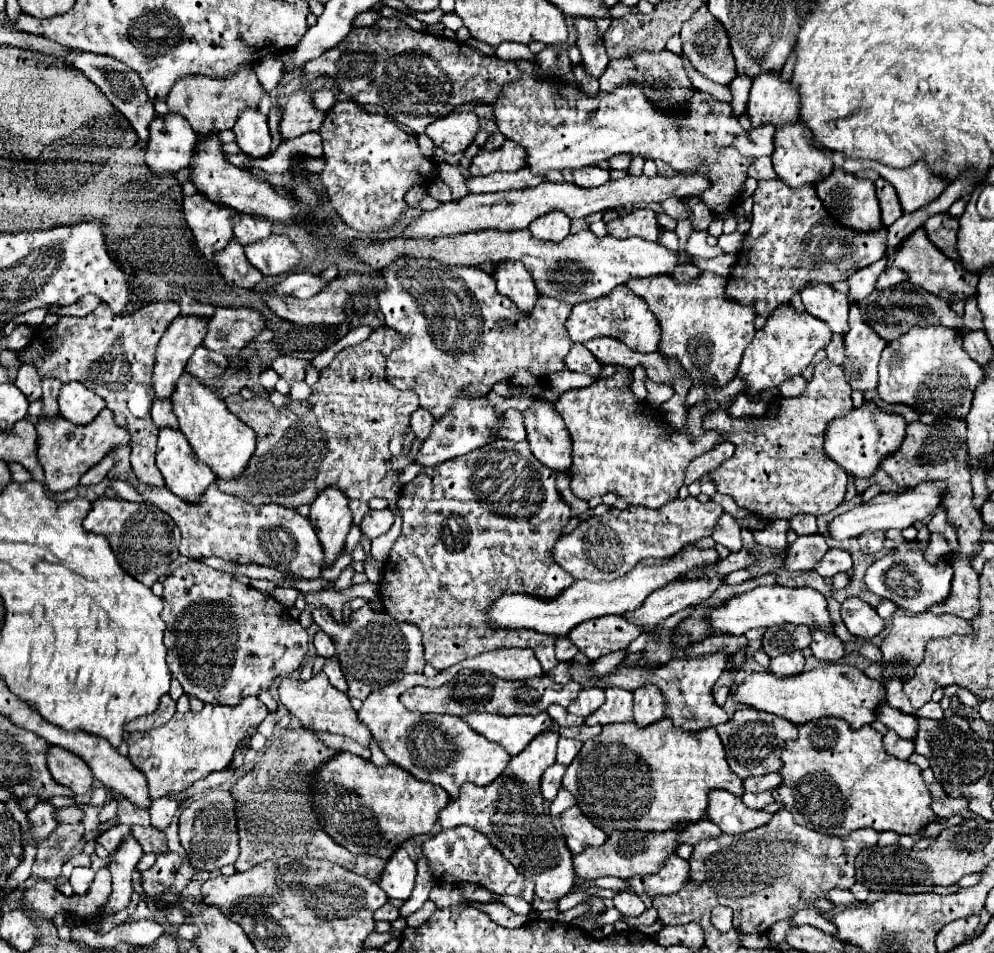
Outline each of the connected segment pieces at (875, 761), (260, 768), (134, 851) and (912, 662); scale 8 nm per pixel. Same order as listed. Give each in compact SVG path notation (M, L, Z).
M822 717L810 721L808 725L798 725L798 739L788 741L788 745L782 749L780 775L782 785L780 789L772 789L774 799L794 815L798 825L818 833L844 837L852 829L872 827L876 831L910 833L916 837L920 829L934 817L930 809L932 795L922 781L920 767L886 753L882 745L882 733L872 729L872 725L864 725L864 729L852 729L846 721L836 717Z
M308 729L288 731L286 735L274 739L270 747L260 755L258 763L230 789L236 797L236 815L240 831L240 857L236 861L236 871L246 871L266 859L280 859L284 855L294 857L318 857L334 861L358 875L372 881L384 869L384 859L372 855L354 855L348 849L336 845L326 831L320 827L312 803L308 801L308 779L314 775L322 761L328 761L336 751L322 745Z
M128 835L128 839L120 845L116 855L110 855L108 869L112 873L112 897L108 899L108 905L104 905L104 909L100 909L102 917L116 915L118 911L122 911L130 905L132 873L136 871L136 865L142 859L142 855L144 855L144 851L132 835Z
M932 611L920 613L920 615L904 615L904 613L896 613L894 621L892 621L892 629L888 633L888 637L882 641L880 651L882 651L882 663L870 663L864 673L874 679L880 681L880 685L884 685L886 689L886 681L896 677L900 681L906 681L908 677L912 677L912 673L916 673L920 661L924 659L926 653L926 643L930 639L942 639L942 637L950 637L950 635L976 635L972 625L960 617L954 615L934 615Z

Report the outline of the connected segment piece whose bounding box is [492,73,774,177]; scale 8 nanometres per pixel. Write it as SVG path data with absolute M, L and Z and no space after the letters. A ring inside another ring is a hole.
M522 73L520 81L514 81L496 97L494 119L500 133L506 139L516 141L526 149L526 169L546 177L548 171L574 171L586 165L608 161L618 153L642 155L646 159L662 159L676 171L692 171L704 165L700 153L736 149L746 157L762 157L774 151L774 125L762 125L744 131L740 117L734 115L730 103L716 101L706 91L690 93L690 99L680 111L668 113L652 105L644 97L646 85L624 83L612 93L600 91L598 95L586 95L566 79L536 79Z

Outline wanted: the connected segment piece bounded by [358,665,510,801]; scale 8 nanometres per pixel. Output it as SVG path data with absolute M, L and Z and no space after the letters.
M454 665L447 670L440 671L432 679L422 673L404 675L400 681L372 691L364 699L362 709L358 711L358 719L372 731L372 737L378 741L380 749L386 753L386 757L394 765L406 769L420 781L430 781L430 783L440 785L450 795L450 801L456 799L462 783L474 783L474 785L492 783L506 769L510 755L500 745L474 733L460 717L412 713L400 703L398 697L406 689L415 686L438 688L451 681L455 673L459 671L460 667Z

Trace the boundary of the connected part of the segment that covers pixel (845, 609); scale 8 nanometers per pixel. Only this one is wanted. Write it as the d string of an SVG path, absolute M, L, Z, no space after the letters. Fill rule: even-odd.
M848 597L842 603L840 615L848 631L862 639L872 639L884 629L884 619L868 603L864 603L858 597Z

